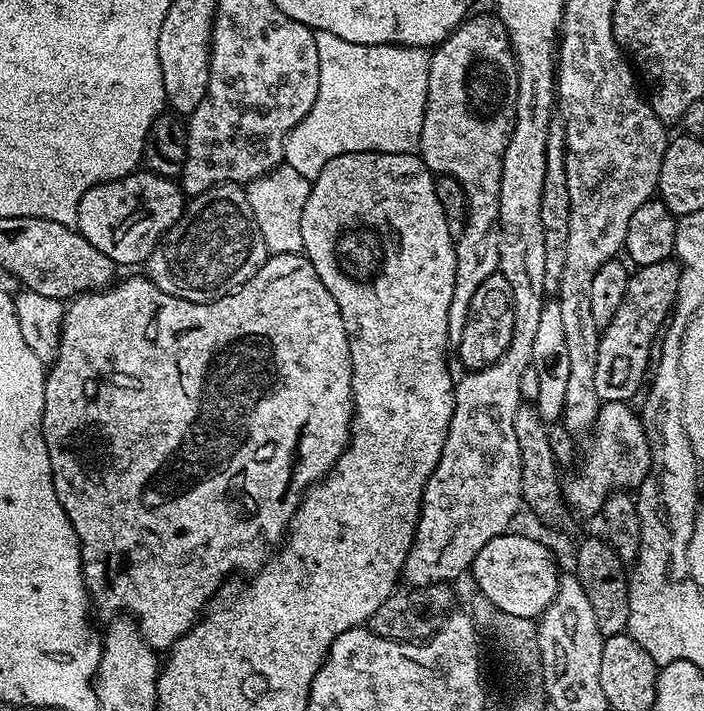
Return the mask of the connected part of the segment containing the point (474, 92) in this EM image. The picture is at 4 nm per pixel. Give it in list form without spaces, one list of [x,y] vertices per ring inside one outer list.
[[[495,14],[474,16],[465,19],[464,23],[442,43],[436,45],[431,53],[426,110],[418,149],[420,159],[433,174],[449,176],[460,183],[468,203],[468,220],[464,223],[464,233],[455,241],[454,298],[450,298],[448,311],[448,342],[452,346],[456,346],[462,338],[463,327],[467,322],[467,311],[470,310],[470,300],[474,297],[475,290],[486,281],[486,278],[496,274],[500,266],[494,229],[500,218],[502,158],[514,126],[518,98],[518,70],[508,41],[508,31]]]

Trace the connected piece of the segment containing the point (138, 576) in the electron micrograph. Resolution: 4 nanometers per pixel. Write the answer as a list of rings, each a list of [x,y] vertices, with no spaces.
[[[277,252],[269,255],[268,260],[253,274],[242,287],[217,300],[210,300],[206,304],[190,302],[177,296],[166,294],[154,286],[147,275],[132,276],[129,280],[121,279],[111,286],[95,292],[84,292],[81,296],[74,296],[67,301],[64,309],[64,321],[62,322],[62,334],[58,354],[47,369],[44,381],[46,382],[46,394],[44,395],[44,417],[42,418],[42,434],[44,435],[44,451],[50,458],[52,477],[54,478],[54,490],[58,494],[58,502],[62,502],[62,510],[66,510],[66,518],[70,518],[70,526],[74,526],[74,534],[78,534],[80,543],[80,557],[84,563],[84,585],[88,588],[88,594],[93,605],[96,604],[107,614],[127,614],[133,617],[140,625],[140,632],[150,647],[157,650],[171,649],[185,634],[195,626],[196,621],[202,615],[202,609],[209,603],[208,599],[215,594],[223,582],[224,576],[231,572],[248,572],[255,574],[268,563],[274,549],[285,539],[288,526],[292,523],[294,514],[298,510],[300,500],[304,493],[312,485],[328,475],[328,472],[338,462],[338,458],[348,447],[348,437],[352,434],[352,359],[350,358],[350,346],[346,326],[342,322],[342,314],[338,310],[338,302],[322,286],[322,278],[318,278],[318,270],[309,262],[308,257],[298,253],[282,254]]]

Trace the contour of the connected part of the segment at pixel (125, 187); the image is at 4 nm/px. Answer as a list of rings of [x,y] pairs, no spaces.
[[[137,170],[130,176],[123,176],[121,180],[108,180],[105,184],[96,184],[78,202],[78,218],[76,228],[90,246],[98,246],[106,258],[110,258],[118,266],[124,264],[143,265],[148,256],[160,244],[160,240],[178,222],[184,212],[186,197],[183,188],[175,179],[160,176],[157,172]]]

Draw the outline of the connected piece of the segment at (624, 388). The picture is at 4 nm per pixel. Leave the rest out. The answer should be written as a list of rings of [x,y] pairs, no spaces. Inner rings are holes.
[[[669,258],[662,262],[650,262],[649,264],[641,264],[628,277],[628,285],[626,286],[626,294],[622,298],[622,306],[618,306],[618,314],[614,314],[614,318],[610,318],[610,322],[604,329],[598,346],[598,370],[594,370],[594,386],[598,386],[598,398],[601,402],[605,400],[622,400],[625,402],[631,401],[631,396],[640,388],[640,383],[645,383],[647,372],[647,359],[650,355],[650,346],[657,337],[661,335],[662,329],[665,327],[666,321],[669,319],[670,313],[676,302],[676,295],[680,289],[680,270],[681,267],[675,259]]]

